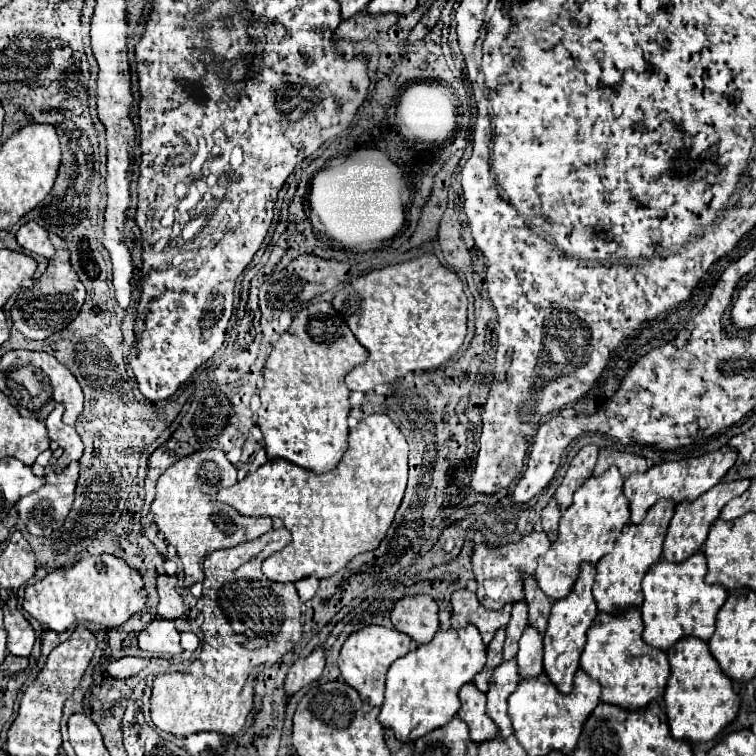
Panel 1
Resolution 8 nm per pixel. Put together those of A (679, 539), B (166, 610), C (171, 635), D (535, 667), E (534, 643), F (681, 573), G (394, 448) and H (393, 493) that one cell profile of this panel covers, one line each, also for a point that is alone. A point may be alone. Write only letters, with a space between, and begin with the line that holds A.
A
B
C
D E
F
G H

